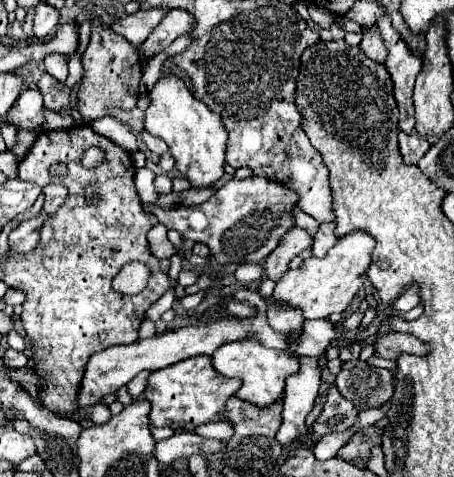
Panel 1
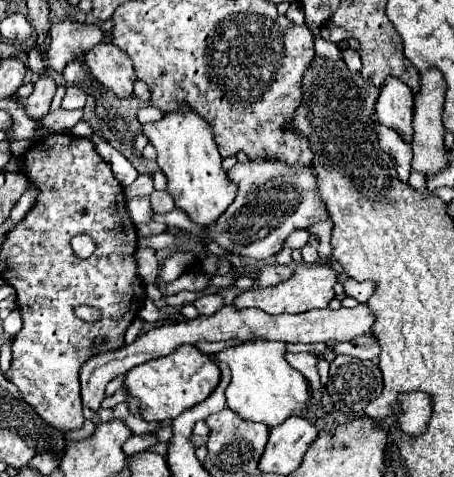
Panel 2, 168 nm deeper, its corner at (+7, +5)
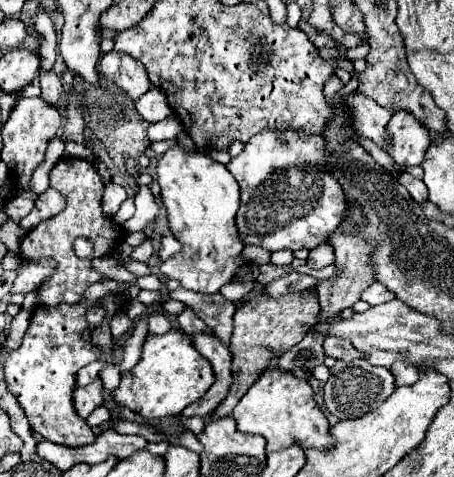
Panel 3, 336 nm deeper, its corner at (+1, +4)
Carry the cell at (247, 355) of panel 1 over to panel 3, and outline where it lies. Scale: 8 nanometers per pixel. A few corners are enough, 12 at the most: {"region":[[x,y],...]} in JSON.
{"region":[[279,368],[237,402],[239,432],[267,452],[331,450],[309,382]]}

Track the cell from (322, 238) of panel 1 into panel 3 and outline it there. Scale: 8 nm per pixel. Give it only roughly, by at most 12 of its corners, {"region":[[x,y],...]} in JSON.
{"region":[[331,244],[311,250],[307,266],[321,270],[335,262]]}

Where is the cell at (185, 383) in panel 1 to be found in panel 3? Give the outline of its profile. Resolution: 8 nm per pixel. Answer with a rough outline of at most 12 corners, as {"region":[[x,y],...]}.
{"region":[[185,332],[147,334],[111,392],[147,420],[177,416],[215,378]]}

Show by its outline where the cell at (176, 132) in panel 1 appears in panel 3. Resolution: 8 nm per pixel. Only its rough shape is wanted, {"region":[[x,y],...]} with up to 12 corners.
{"region":[[207,154],[157,162],[181,250],[159,272],[217,294],[245,264],[239,184]]}

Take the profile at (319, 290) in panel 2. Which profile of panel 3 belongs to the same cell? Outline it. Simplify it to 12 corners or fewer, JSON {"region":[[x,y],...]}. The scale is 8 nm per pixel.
{"region":[[255,292],[233,316],[231,414],[319,318],[317,294]]}

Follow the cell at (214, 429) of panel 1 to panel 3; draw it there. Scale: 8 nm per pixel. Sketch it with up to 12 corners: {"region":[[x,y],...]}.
{"region":[[179,416],[179,424],[193,434],[201,434],[205,428],[205,420],[183,418]]}

